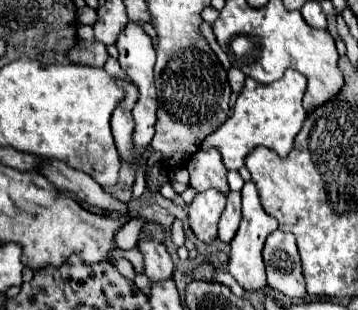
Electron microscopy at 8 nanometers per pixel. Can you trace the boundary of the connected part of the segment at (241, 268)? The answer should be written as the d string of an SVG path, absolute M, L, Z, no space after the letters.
M247 181L243 185L241 197L243 197L243 219L231 241L231 255L223 269L229 271L245 291L257 291L257 289L265 287L265 265L263 265L263 257L261 257L263 243L265 243L267 235L271 235L277 229L277 219L273 219L271 215L265 213L253 181Z

